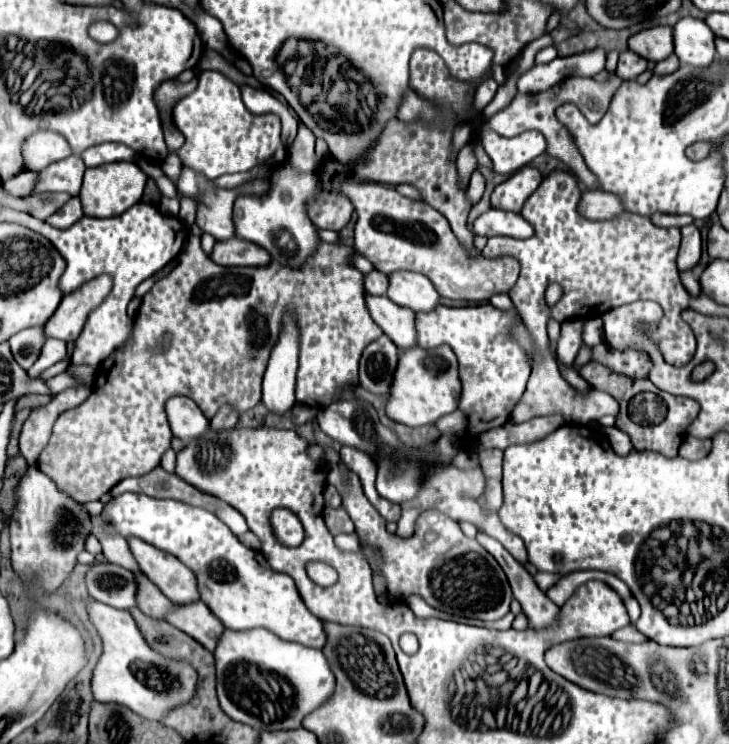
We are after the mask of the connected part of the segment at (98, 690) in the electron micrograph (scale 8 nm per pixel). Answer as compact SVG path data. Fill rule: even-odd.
M89 601L87 613L97 635L103 641L103 653L91 675L91 691L95 701L121 703L143 719L161 721L165 713L181 703L187 703L193 697L197 685L195 669L185 661L165 659L155 653L145 643L129 611L113 609L99 601Z

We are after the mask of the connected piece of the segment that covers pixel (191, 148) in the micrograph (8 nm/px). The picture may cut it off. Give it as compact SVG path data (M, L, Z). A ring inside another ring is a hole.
M201 71L197 89L175 105L173 119L175 119L175 125L179 125L179 131L185 135L185 145L179 149L181 161L193 167L195 171L201 171L209 179L217 179L227 173L249 171L259 163L268 162L269 167L273 168L275 162L276 166L279 165L277 159L283 161L287 158L287 148L281 143L281 119L275 113L265 113L265 115L249 113L249 109L241 101L239 87L219 71Z

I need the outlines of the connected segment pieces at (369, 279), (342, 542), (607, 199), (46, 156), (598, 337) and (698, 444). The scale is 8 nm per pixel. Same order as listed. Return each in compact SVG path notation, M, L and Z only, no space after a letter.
M373 269L373 271L369 271L369 273L365 275L363 283L365 283L365 291L367 291L367 293L371 293L371 295L385 295L387 285L389 285L389 279L387 279L385 273Z
M355 533L353 535L339 535L339 537L335 537L335 543L341 551L359 551L361 549L358 536Z
M585 191L581 197L581 203L577 205L577 211L581 211L587 219L611 219L617 217L623 211L623 205L619 197L607 191Z
M33 133L25 141L23 155L25 155L25 167L29 171L41 171L51 163L73 155L73 151L69 151L69 145L55 145L55 139L35 139Z
M599 317L589 319L589 321L585 323L585 329L583 329L583 341L585 341L585 345L589 345L589 347L595 347L597 343L603 341L601 319L599 319Z
M687 437L679 449L679 455L689 459L689 461L697 461L701 457L705 457L709 453L709 441L699 441L699 439L693 439L693 437Z

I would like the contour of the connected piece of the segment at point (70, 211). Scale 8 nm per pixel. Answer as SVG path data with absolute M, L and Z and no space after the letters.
M71 197L57 213L53 213L49 219L45 219L49 225L57 227L57 229L67 229L73 223L77 223L83 217L83 209L81 209L81 201L79 197Z

